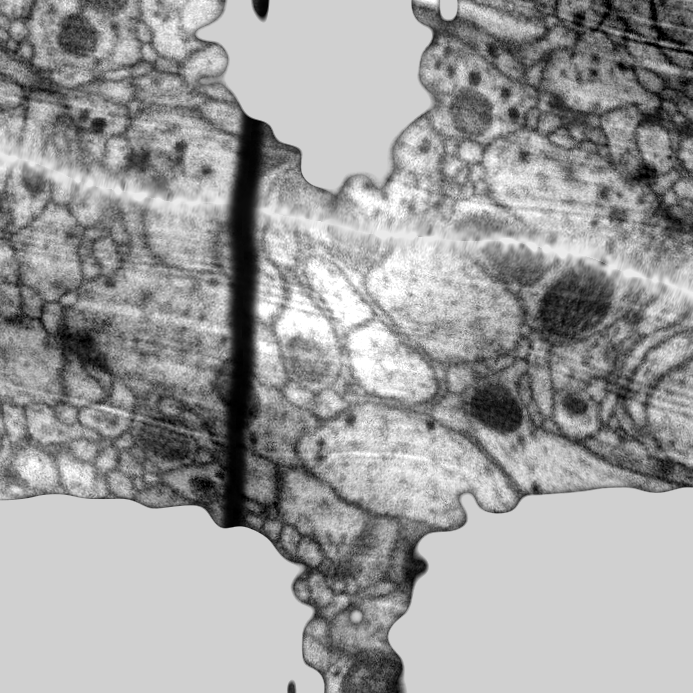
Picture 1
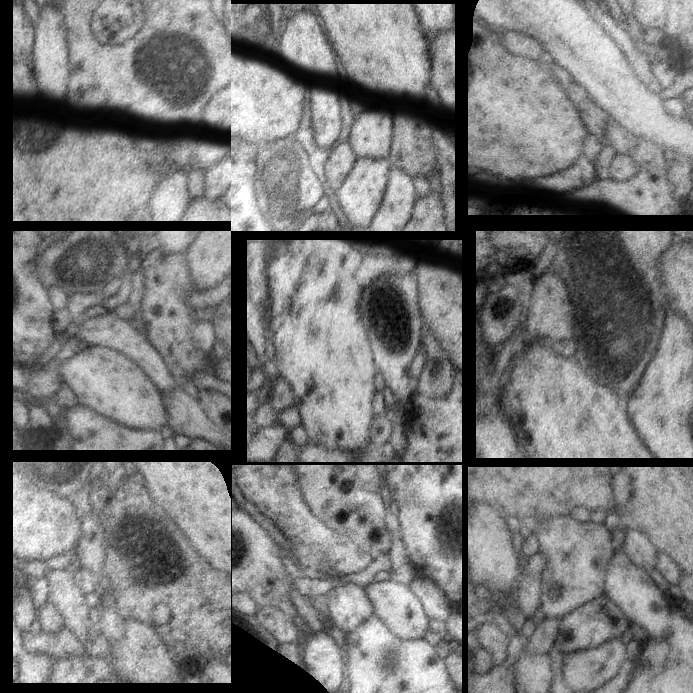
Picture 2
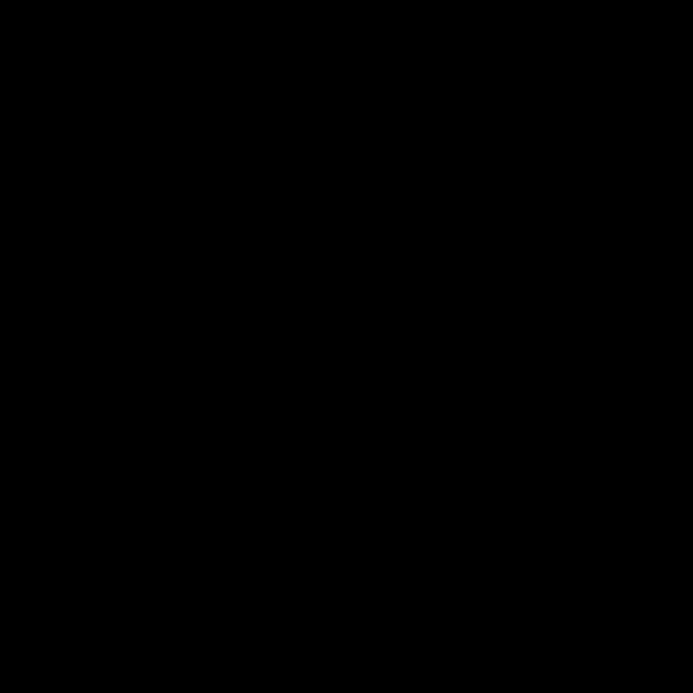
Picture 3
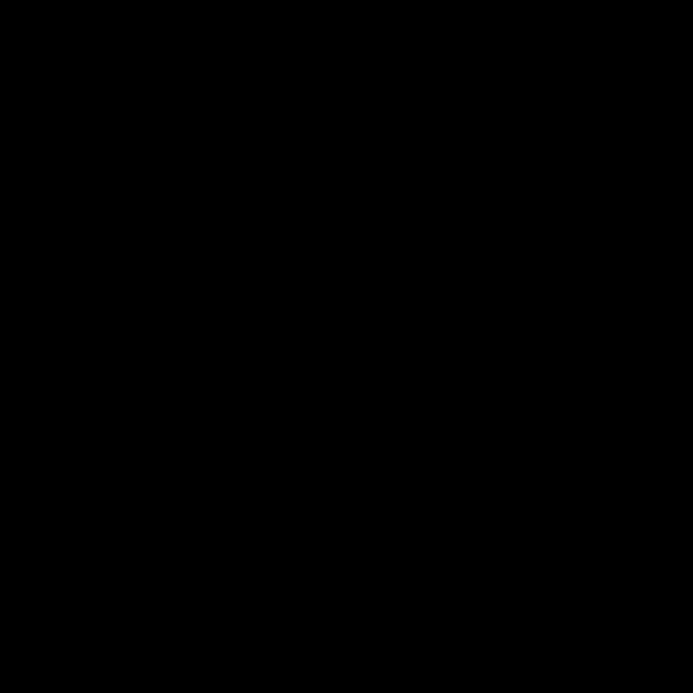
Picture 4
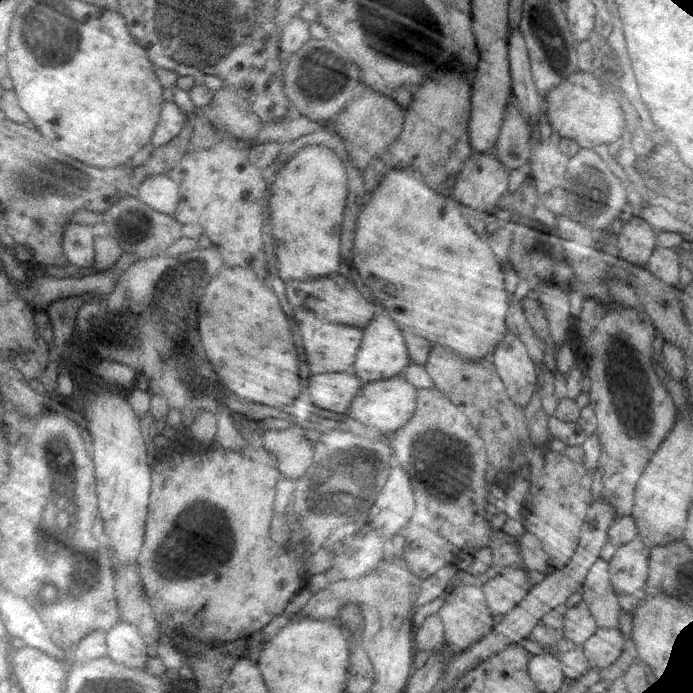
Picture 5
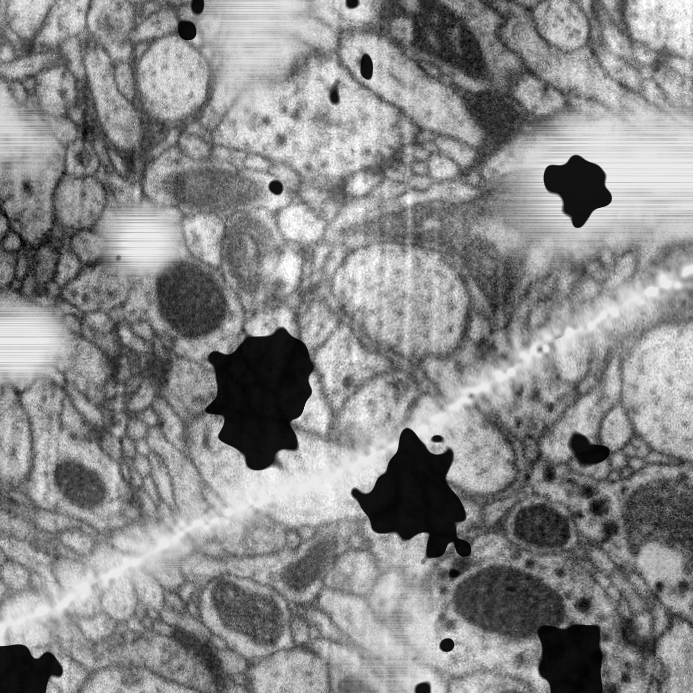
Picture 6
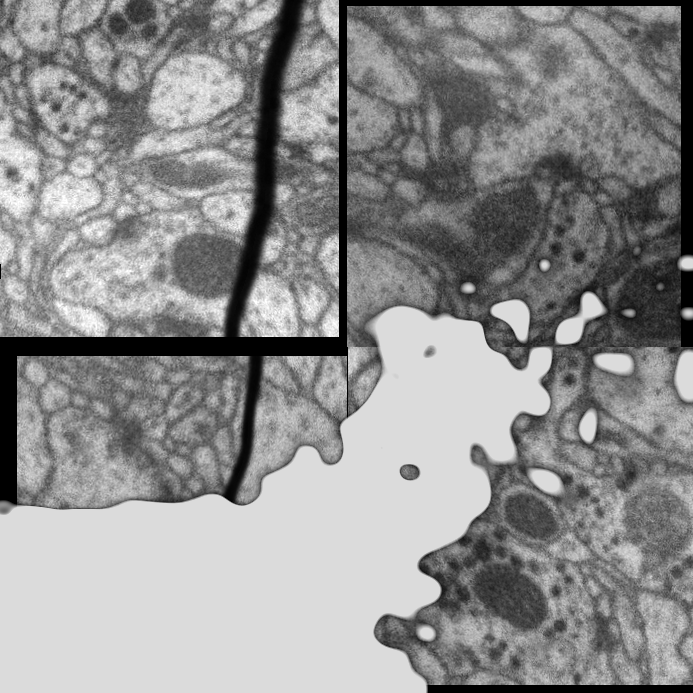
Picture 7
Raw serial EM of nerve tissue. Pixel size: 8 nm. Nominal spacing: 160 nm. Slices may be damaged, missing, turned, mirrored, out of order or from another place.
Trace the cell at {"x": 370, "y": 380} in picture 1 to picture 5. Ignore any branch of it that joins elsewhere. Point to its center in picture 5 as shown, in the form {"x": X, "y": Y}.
{"x": 309, "y": 193}

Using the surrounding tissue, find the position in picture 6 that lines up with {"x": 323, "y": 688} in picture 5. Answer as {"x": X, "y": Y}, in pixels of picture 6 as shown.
{"x": 156, "y": 66}

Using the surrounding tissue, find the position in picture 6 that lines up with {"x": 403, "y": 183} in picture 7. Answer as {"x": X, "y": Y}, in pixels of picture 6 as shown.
{"x": 417, "y": 180}

